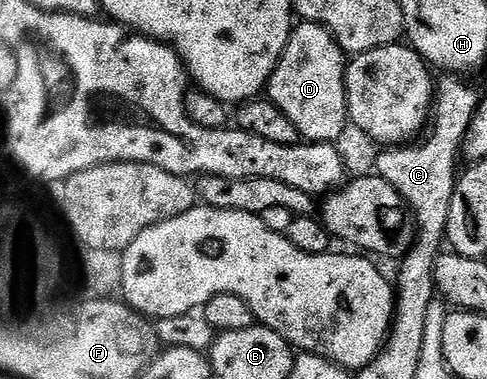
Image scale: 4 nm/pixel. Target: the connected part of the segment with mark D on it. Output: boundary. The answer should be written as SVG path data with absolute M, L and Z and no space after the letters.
M302 21L290 30L288 47L284 47L284 55L270 77L268 97L288 119L292 119L292 123L296 123L299 138L310 143L334 143L348 129L347 64L347 54L322 25Z

